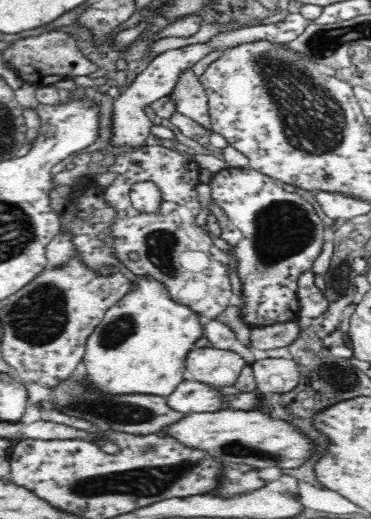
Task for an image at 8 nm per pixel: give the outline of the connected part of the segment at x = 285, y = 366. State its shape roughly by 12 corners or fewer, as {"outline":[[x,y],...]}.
{"outline":[[265,358],[252,366],[257,390],[286,394],[301,381],[298,363]]}

